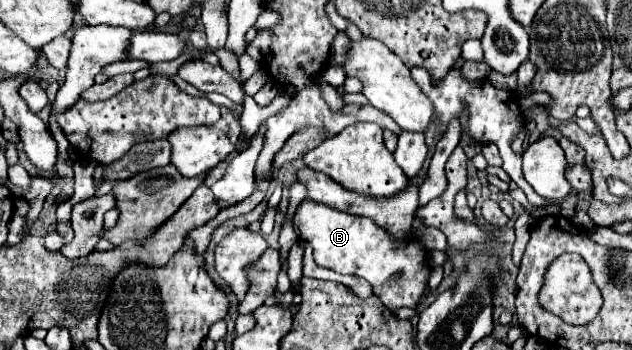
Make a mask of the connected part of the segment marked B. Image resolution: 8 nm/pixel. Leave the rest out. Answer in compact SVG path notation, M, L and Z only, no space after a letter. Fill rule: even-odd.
M311 199L299 203L293 227L301 241L311 243L317 265L343 275L349 273L367 279L373 285L375 295L381 297L383 305L391 311L397 311L401 307L415 309L421 293L429 289L431 253L413 235L399 241L385 227L373 223L369 217L357 217ZM395 273L401 273L401 277L395 279Z

